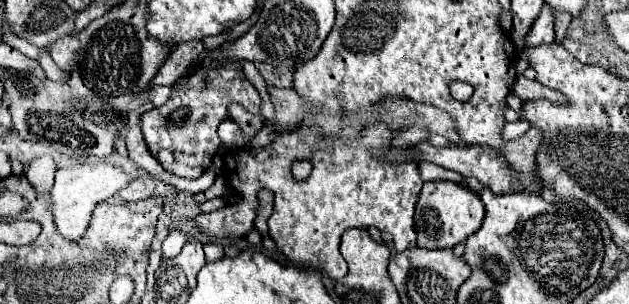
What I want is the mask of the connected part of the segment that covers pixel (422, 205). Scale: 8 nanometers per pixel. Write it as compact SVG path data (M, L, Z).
M452 181L424 183L414 213L414 229L418 235L416 245L426 249L450 249L460 241L466 241L466 237L480 227L482 219L484 205L474 191L464 189L462 185L456 185Z

